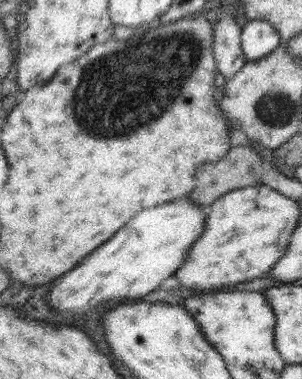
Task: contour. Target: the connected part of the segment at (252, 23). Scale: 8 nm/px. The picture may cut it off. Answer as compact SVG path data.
M252 19L241 27L241 48L247 61L260 60L280 45L279 33L269 22Z

